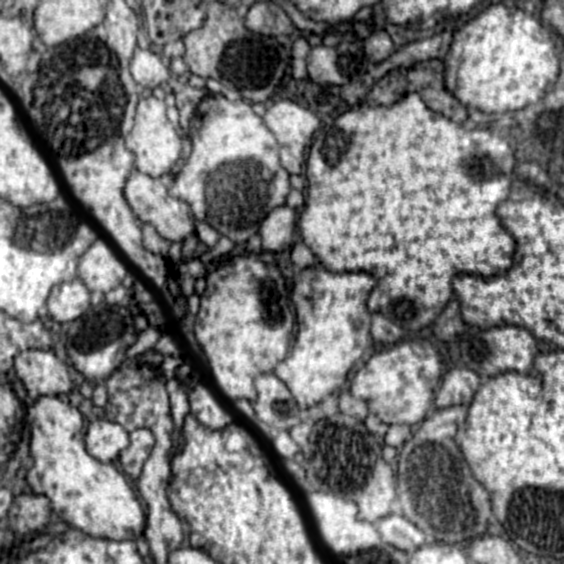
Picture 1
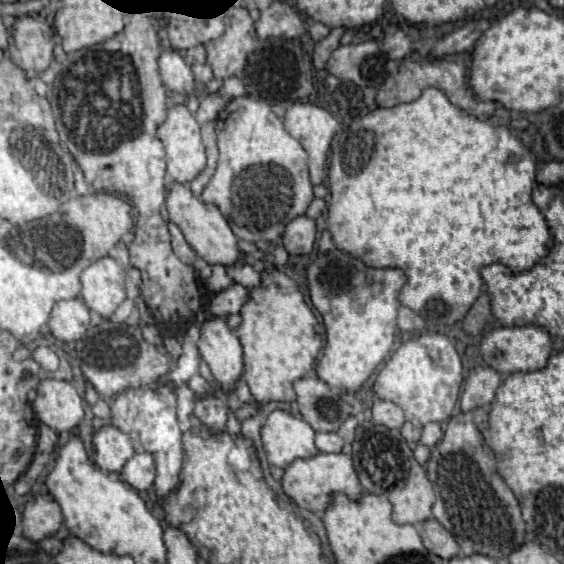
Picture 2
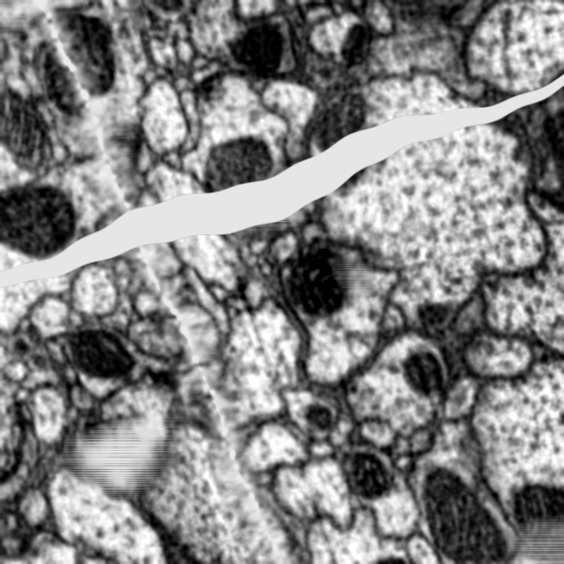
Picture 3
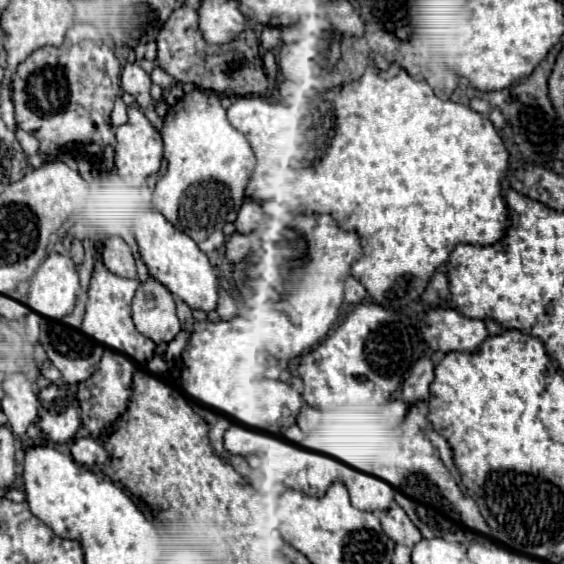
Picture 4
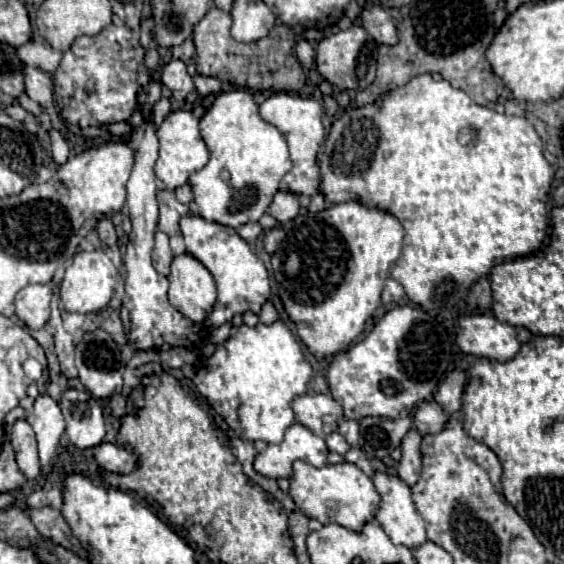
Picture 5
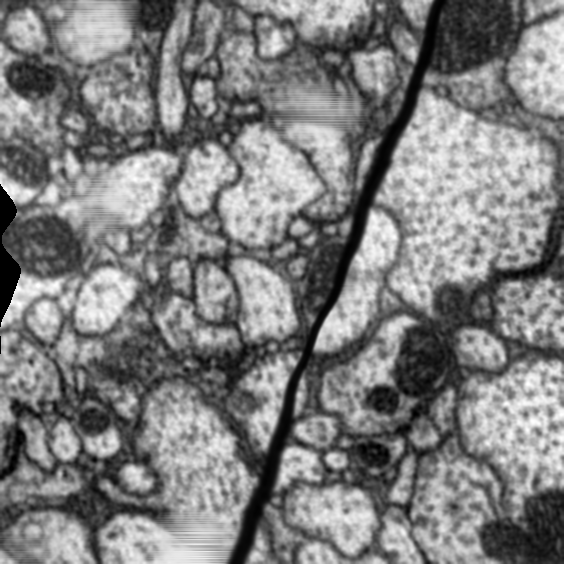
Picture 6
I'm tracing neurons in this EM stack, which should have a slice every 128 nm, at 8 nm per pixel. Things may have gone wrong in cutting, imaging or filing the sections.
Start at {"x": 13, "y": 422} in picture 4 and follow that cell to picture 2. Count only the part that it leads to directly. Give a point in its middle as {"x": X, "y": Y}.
{"x": 57, "y": 404}

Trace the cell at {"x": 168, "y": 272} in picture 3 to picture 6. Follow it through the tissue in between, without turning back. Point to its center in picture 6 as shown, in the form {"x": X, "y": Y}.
{"x": 179, "y": 278}

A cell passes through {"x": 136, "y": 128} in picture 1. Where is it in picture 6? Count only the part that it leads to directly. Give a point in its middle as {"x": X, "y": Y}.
{"x": 208, "y": 167}

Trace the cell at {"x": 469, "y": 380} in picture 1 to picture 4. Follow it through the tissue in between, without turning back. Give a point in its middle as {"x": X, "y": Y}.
{"x": 415, "y": 388}

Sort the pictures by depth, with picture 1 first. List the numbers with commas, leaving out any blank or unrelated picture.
1, 2, 3, 4, 5, 6

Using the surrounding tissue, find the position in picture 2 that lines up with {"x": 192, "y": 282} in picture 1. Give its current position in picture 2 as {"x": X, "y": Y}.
{"x": 223, "y": 282}

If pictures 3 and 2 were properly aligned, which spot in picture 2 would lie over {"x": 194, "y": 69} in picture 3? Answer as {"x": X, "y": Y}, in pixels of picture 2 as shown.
{"x": 212, "y": 94}

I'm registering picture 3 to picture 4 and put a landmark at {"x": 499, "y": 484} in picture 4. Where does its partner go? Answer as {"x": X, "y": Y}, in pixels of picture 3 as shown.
{"x": 537, "y": 498}

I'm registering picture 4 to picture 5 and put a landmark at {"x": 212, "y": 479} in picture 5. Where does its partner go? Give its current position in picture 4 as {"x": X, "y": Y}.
{"x": 189, "y": 462}

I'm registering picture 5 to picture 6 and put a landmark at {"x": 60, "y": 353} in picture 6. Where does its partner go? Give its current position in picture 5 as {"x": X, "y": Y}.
{"x": 42, "y": 336}

